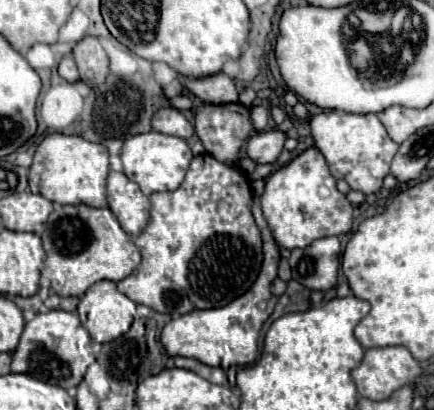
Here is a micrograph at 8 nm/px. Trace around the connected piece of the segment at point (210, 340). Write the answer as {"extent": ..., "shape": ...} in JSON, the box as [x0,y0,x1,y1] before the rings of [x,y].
{"extent":[161,198,279,366],"shape":[[[259,198],[253,200],[253,218],[255,224],[263,236],[263,266],[257,282],[241,296],[235,298],[229,306],[223,308],[213,308],[213,310],[193,310],[189,314],[183,314],[171,322],[165,324],[161,332],[161,344],[165,346],[169,356],[185,356],[185,358],[195,358],[207,366],[241,366],[241,364],[251,364],[257,360],[257,338],[263,322],[271,316],[277,298],[271,294],[269,286],[277,278],[277,266],[279,266],[279,246],[271,236],[271,230],[263,218]]]}

